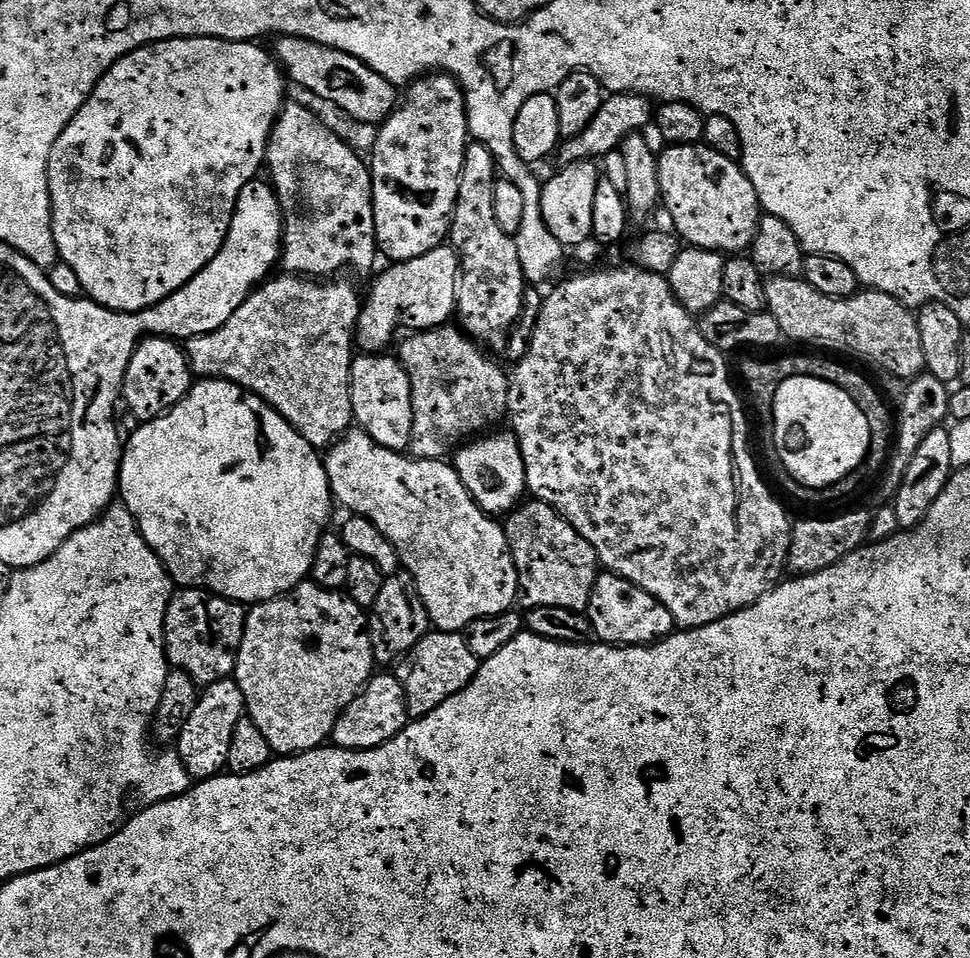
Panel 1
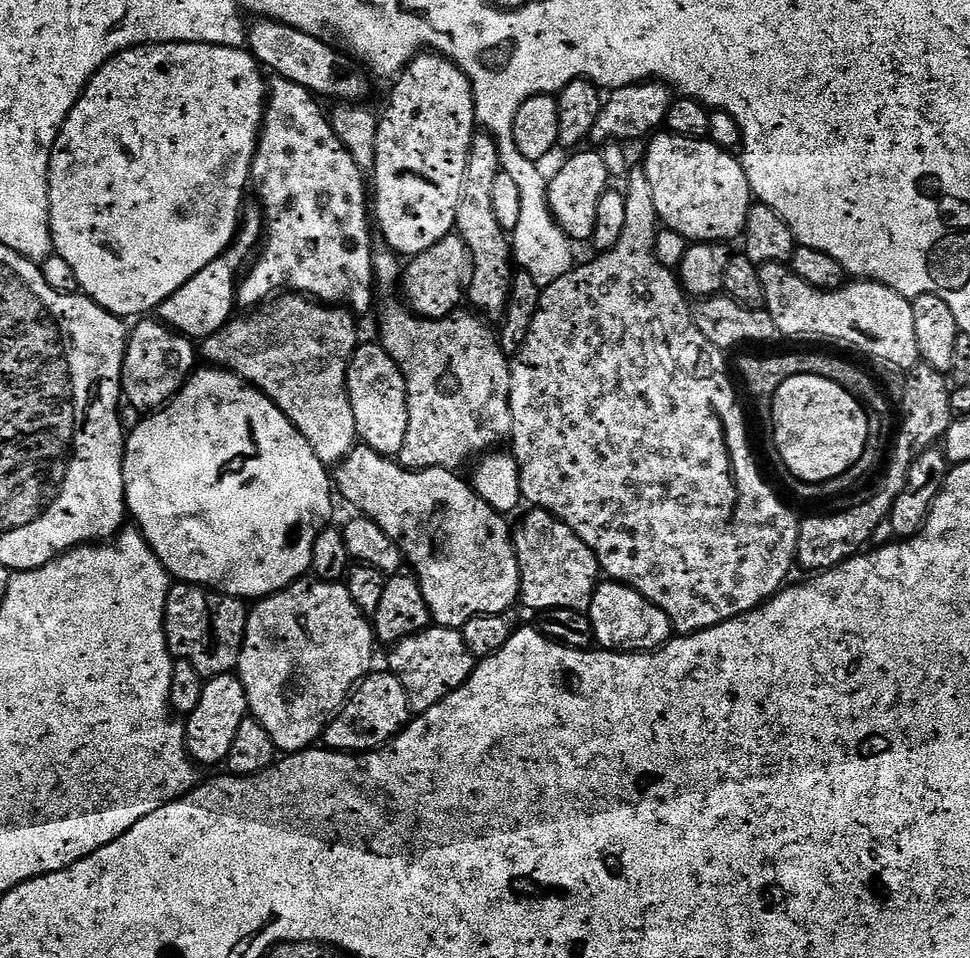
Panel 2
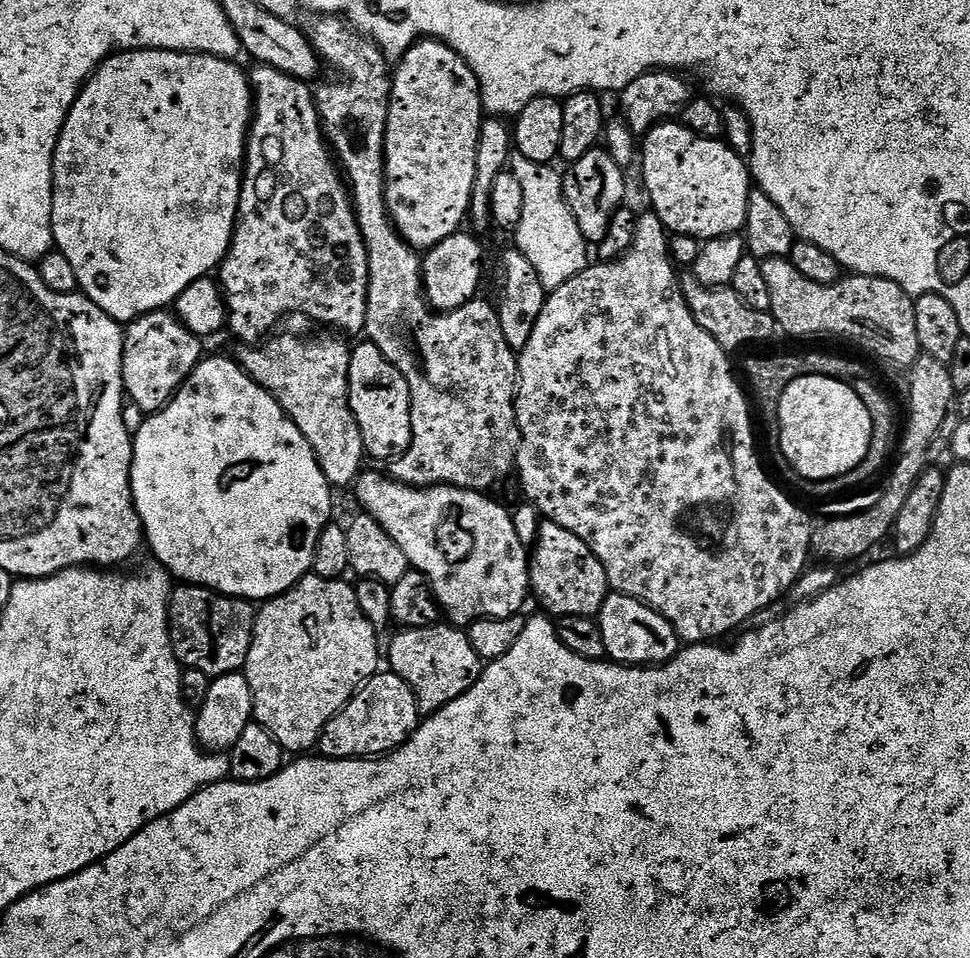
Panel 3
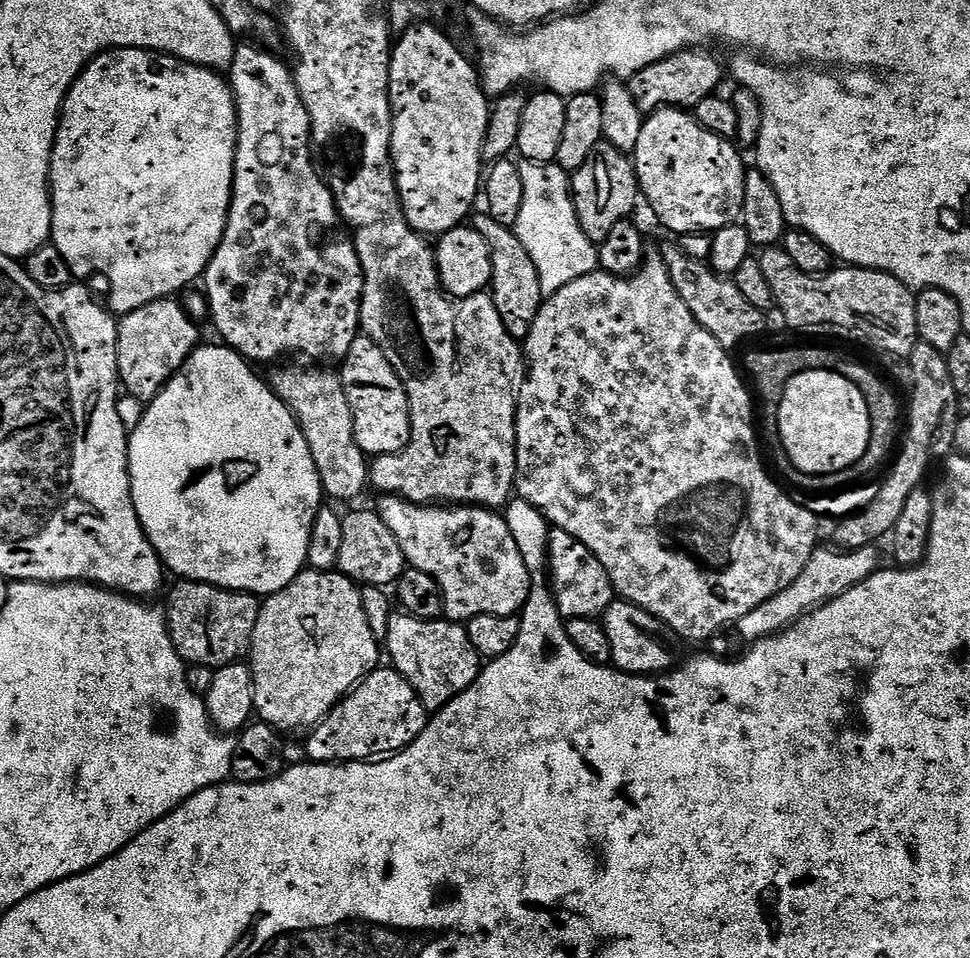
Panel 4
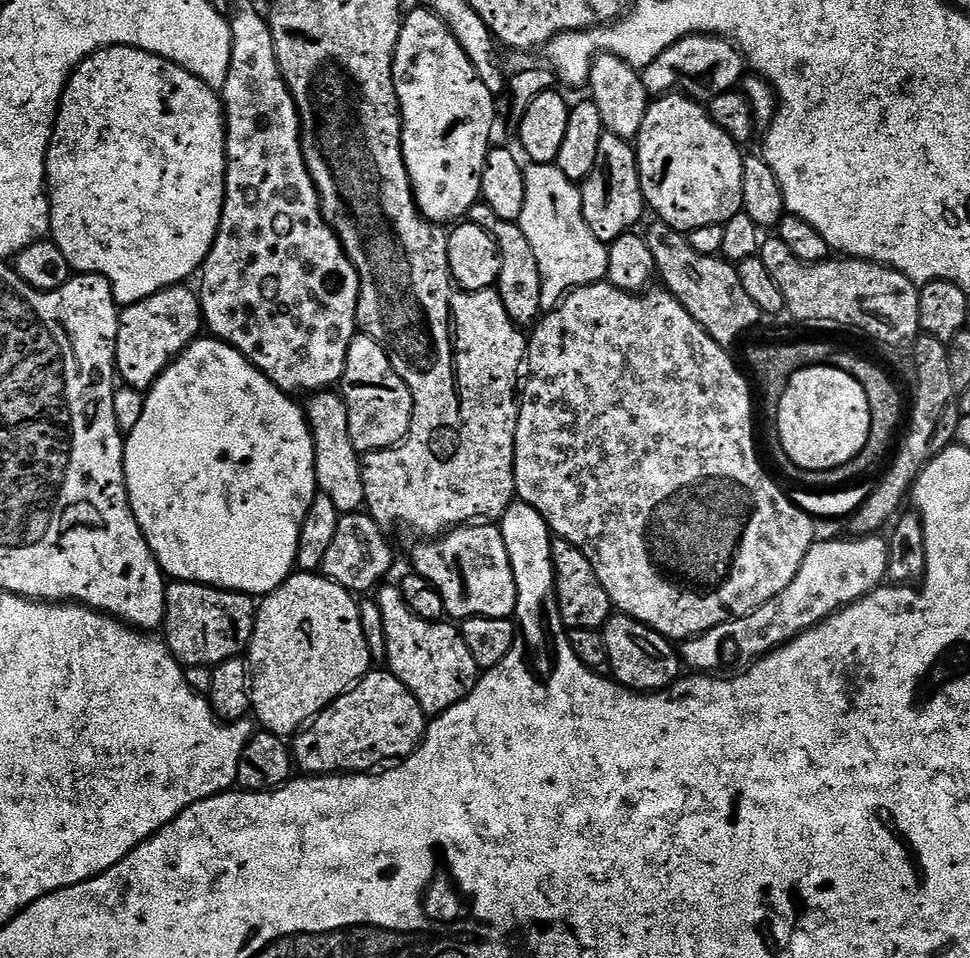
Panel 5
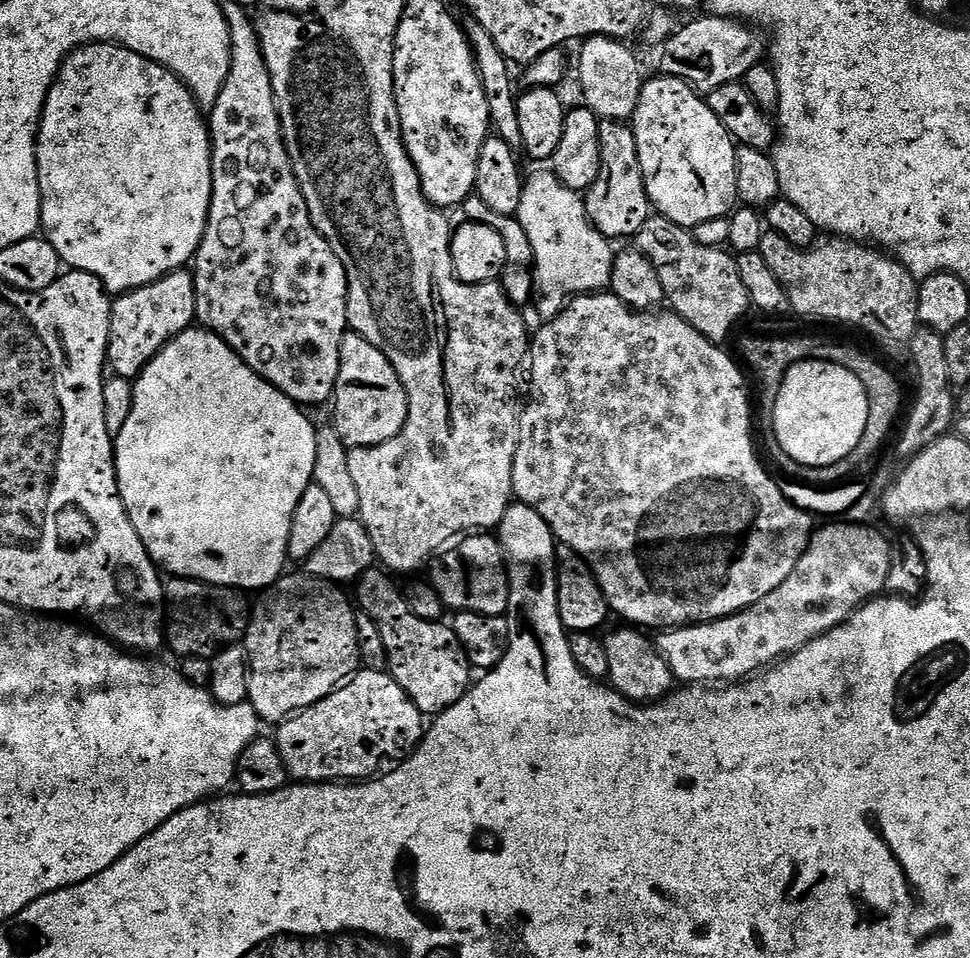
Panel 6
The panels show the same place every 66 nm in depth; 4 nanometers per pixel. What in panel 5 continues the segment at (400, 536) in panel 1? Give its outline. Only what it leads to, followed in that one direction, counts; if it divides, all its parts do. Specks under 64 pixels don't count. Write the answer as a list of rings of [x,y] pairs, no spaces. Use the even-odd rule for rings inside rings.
[[[473,522],[452,529],[443,538],[420,542],[412,560],[416,563],[415,575],[429,580],[442,594],[444,611],[453,621],[463,622],[471,616],[515,617],[516,579],[506,542],[495,523]]]

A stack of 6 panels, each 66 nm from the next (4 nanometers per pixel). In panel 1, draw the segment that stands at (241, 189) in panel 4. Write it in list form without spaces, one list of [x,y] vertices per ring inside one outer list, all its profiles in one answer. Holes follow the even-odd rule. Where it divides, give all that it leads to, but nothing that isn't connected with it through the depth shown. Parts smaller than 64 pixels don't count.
[[[292,102],[281,108],[268,143],[266,172],[269,172],[270,183],[280,199],[280,207],[284,209],[282,268],[285,273],[305,278],[332,278],[343,268],[368,272],[375,266],[378,249],[372,205],[372,169],[365,161],[363,164],[359,154],[346,141],[340,140],[338,133],[331,132],[310,109]]]

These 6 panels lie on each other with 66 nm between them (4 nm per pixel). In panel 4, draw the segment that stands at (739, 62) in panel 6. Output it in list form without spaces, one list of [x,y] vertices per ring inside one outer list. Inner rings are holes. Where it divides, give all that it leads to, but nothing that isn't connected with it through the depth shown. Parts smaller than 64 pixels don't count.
[[[688,48],[685,52],[676,52],[673,56],[667,56],[662,62],[654,62],[646,66],[646,70],[638,70],[638,74],[627,81],[630,94],[633,95],[634,102],[637,103],[638,110],[644,114],[657,112],[660,108],[682,108],[694,110],[702,98],[713,95],[720,84],[720,79],[726,76],[725,69],[711,56],[711,51],[701,50],[700,48]]]

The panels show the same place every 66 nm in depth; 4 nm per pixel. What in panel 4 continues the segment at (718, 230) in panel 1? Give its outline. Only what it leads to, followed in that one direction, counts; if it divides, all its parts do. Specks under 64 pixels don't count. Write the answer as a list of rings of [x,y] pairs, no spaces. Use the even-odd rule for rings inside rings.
[[[660,108],[643,121],[634,153],[636,182],[652,212],[675,234],[709,234],[740,220],[746,165],[730,140],[710,134],[691,111]]]

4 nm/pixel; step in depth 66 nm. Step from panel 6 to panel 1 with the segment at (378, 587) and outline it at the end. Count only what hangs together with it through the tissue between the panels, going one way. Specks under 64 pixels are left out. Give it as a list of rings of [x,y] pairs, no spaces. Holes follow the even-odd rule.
[[[429,631],[422,642],[399,661],[394,672],[404,687],[409,717],[419,718],[438,710],[446,698],[458,694],[476,677],[480,666],[481,661],[477,660],[461,633]]]

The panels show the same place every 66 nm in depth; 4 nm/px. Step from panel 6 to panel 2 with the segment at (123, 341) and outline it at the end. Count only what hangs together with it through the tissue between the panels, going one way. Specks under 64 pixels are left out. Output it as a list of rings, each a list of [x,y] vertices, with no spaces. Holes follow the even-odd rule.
[[[144,318],[137,328],[131,329],[128,349],[120,375],[120,391],[123,399],[140,414],[151,414],[172,401],[184,389],[185,382],[197,371],[198,348],[191,339],[172,331],[167,324],[156,318]]]

